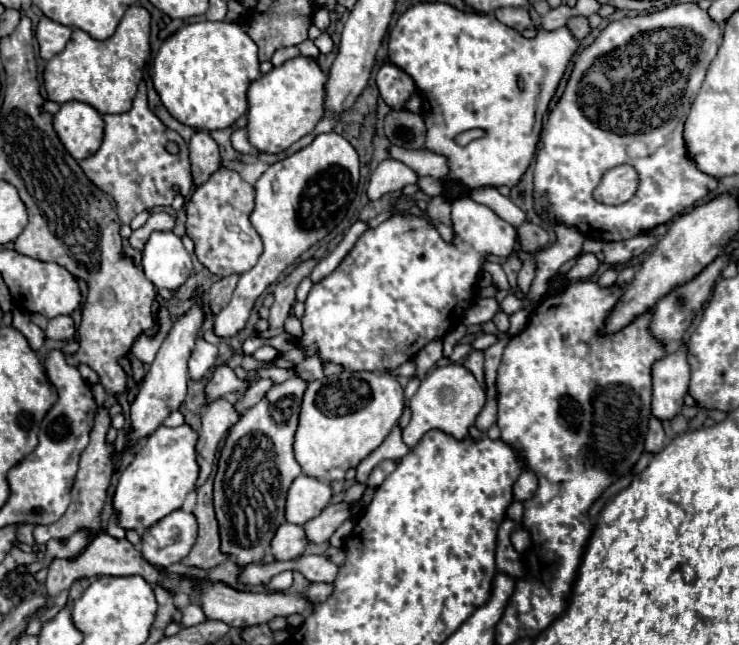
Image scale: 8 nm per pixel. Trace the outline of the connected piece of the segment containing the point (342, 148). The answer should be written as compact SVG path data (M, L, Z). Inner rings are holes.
M335 131L317 135L311 145L285 161L271 165L255 183L255 209L251 223L263 239L263 253L253 269L239 277L231 303L217 315L215 333L233 337L249 319L255 299L279 279L311 245L319 243L343 221L359 183L359 157L353 145Z

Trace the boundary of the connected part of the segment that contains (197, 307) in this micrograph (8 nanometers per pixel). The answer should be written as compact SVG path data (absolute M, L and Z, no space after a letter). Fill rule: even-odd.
M195 303L187 309L187 313L183 313L179 319L173 321L173 327L169 329L165 341L161 343L157 357L151 363L151 367L143 379L143 385L131 405L131 421L133 421L131 423L133 425L131 445L137 443L141 437L151 435L171 411L179 409L181 401L185 399L185 395L187 395L187 361L195 347L195 339L199 337L199 329L205 323L205 317L207 315L203 309L203 303Z

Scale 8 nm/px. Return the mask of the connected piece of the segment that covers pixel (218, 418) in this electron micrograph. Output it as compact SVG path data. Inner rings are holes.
M213 399L205 405L201 413L203 427L199 431L199 443L197 443L197 463L201 465L197 487L201 487L207 481L219 441L225 437L229 427L239 421L239 417L241 415L237 413L235 405L227 399Z

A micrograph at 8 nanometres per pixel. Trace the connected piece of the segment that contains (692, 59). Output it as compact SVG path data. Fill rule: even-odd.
M681 3L651 15L623 17L609 23L599 37L577 55L567 87L549 113L547 127L541 137L543 147L537 153L533 175L535 213L545 221L551 217L557 223L571 225L581 235L585 235L587 223L591 231L603 237L603 241L621 241L637 233L651 231L655 225L669 223L673 217L701 201L707 193L715 191L719 183L717 177L699 171L687 153L683 123L703 83L707 67L717 53L719 41L719 25L713 23L707 11L699 9L695 3ZM621 163L635 167L639 173L635 195L621 205L597 203L593 199L593 189L607 169Z

